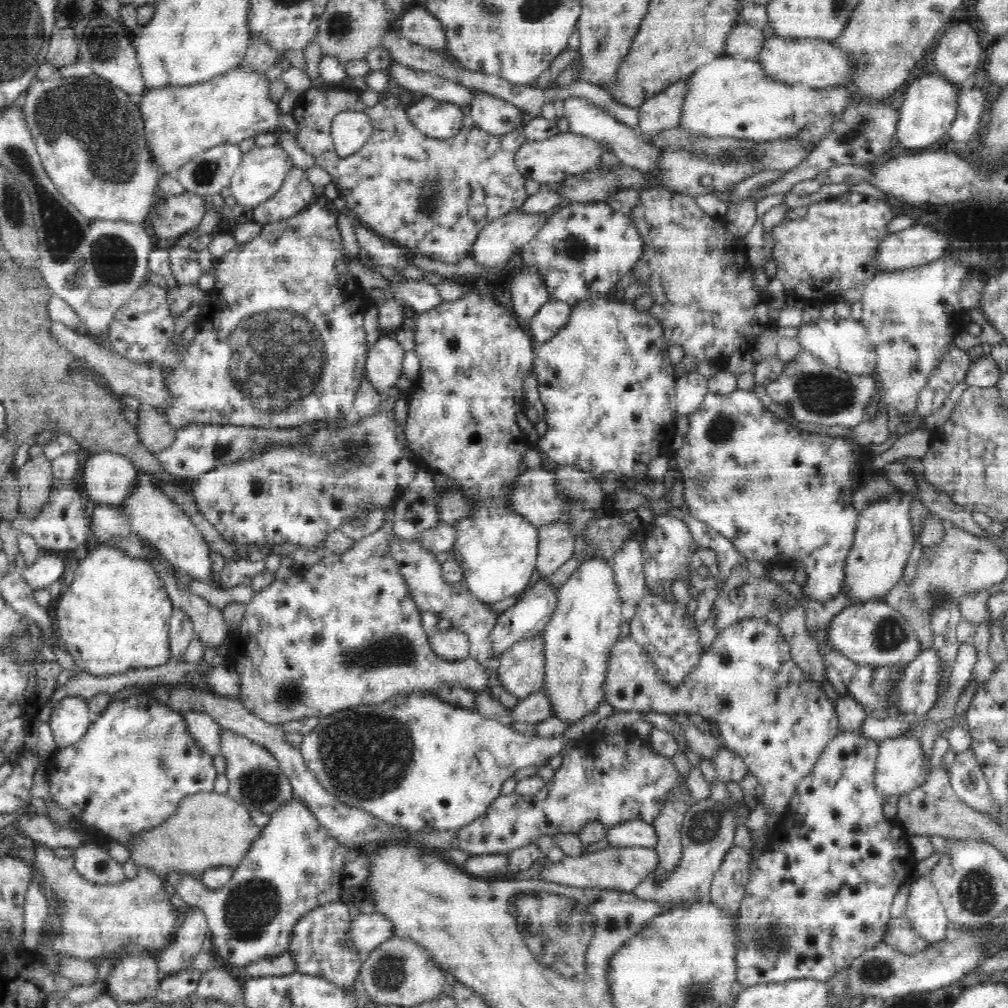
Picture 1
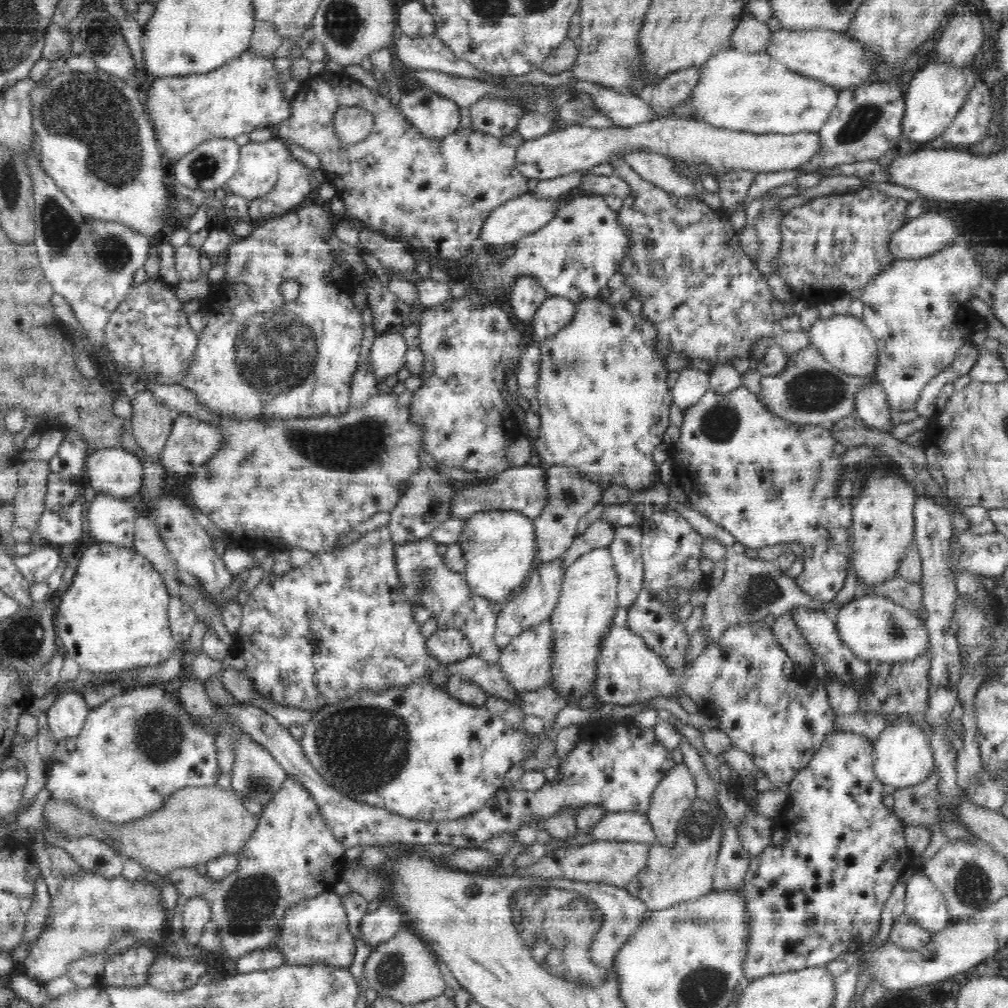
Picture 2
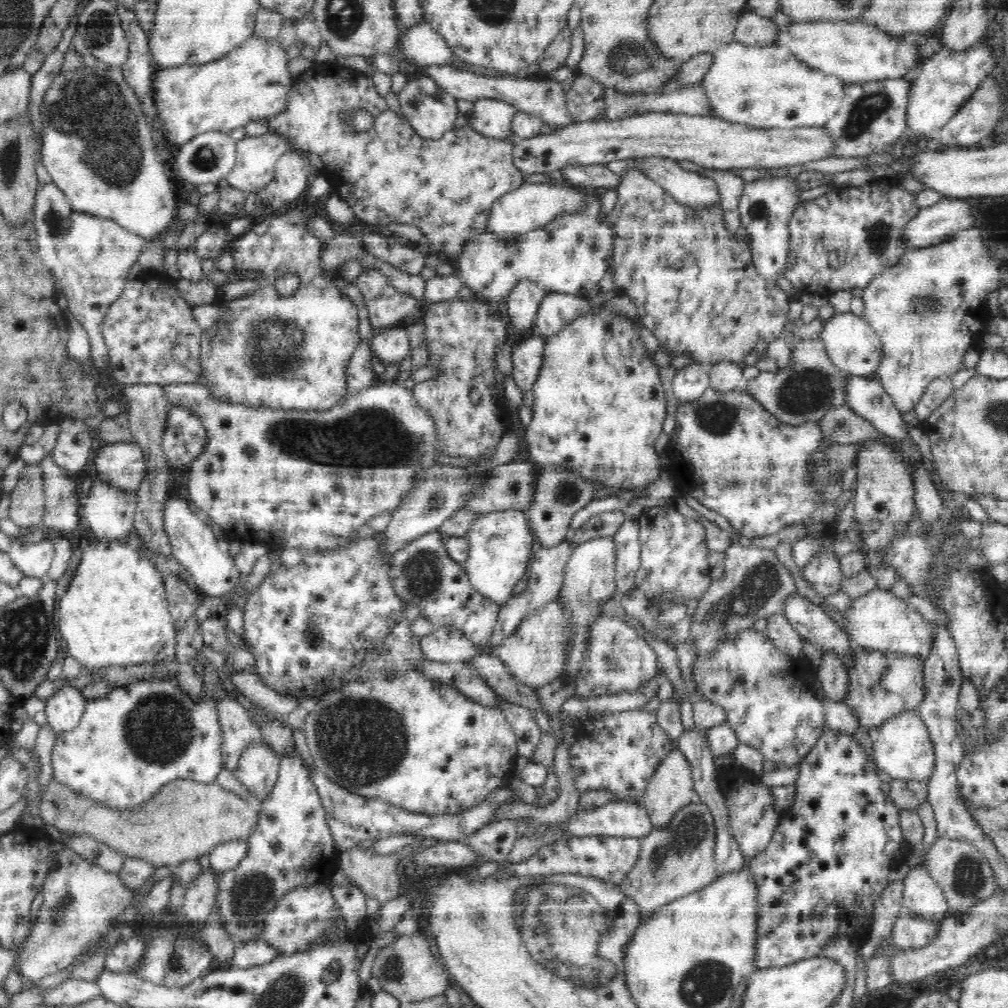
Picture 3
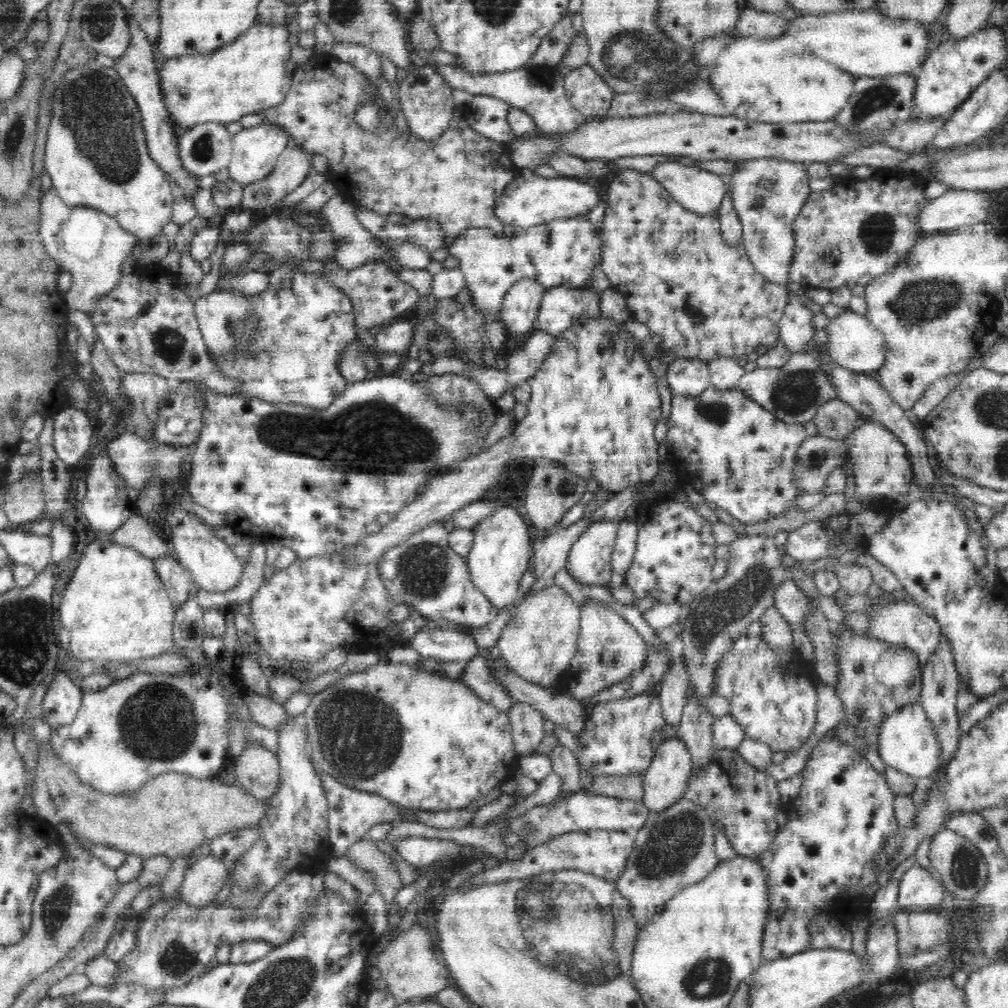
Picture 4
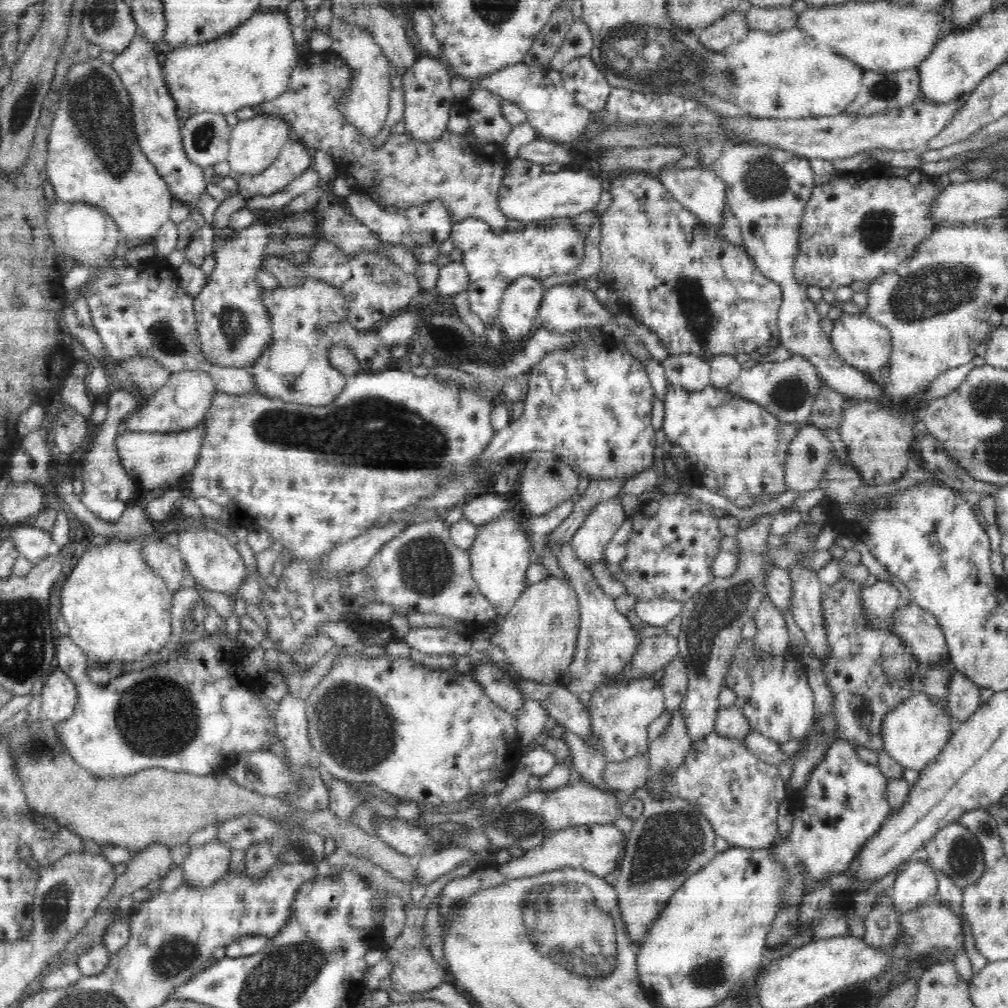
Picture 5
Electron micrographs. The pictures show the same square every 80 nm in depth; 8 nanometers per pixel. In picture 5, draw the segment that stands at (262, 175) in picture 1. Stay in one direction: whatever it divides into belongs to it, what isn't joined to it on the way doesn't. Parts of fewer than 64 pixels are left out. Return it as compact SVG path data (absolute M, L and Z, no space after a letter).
M256 115L253 118L239 120L231 127L229 138L229 151L227 161L230 164L231 176L236 178L238 175L258 175L265 168L273 163L282 147L292 139L290 125L276 117L276 115Z

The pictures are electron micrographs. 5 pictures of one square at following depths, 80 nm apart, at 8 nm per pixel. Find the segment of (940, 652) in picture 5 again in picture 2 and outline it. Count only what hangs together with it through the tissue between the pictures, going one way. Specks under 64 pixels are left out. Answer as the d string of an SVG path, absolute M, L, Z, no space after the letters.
M864 595L845 602L837 617L836 632L856 657L868 663L905 663L929 652L930 647L925 623L894 603L892 597L882 595Z

